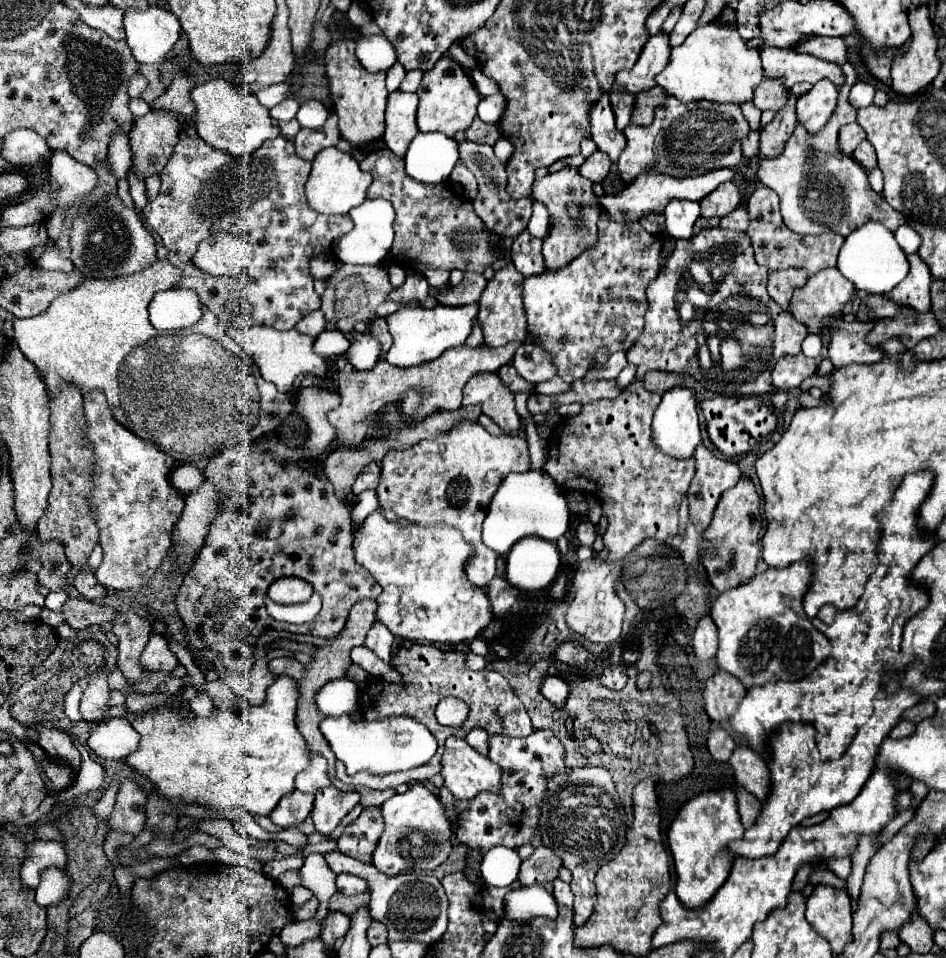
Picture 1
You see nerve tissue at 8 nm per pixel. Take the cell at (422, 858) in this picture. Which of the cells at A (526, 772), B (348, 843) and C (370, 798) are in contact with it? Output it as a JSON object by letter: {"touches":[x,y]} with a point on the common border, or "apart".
{"A":{"touches":[453,833]},"B":{"touches":[381,834]},"C":{"touches":[388,798]}}

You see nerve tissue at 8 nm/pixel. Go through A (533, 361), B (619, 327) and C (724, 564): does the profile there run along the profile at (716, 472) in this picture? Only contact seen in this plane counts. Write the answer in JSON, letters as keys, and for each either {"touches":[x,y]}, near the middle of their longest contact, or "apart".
{"A":"apart","B":"apart","C":{"touches":[718,500]}}

